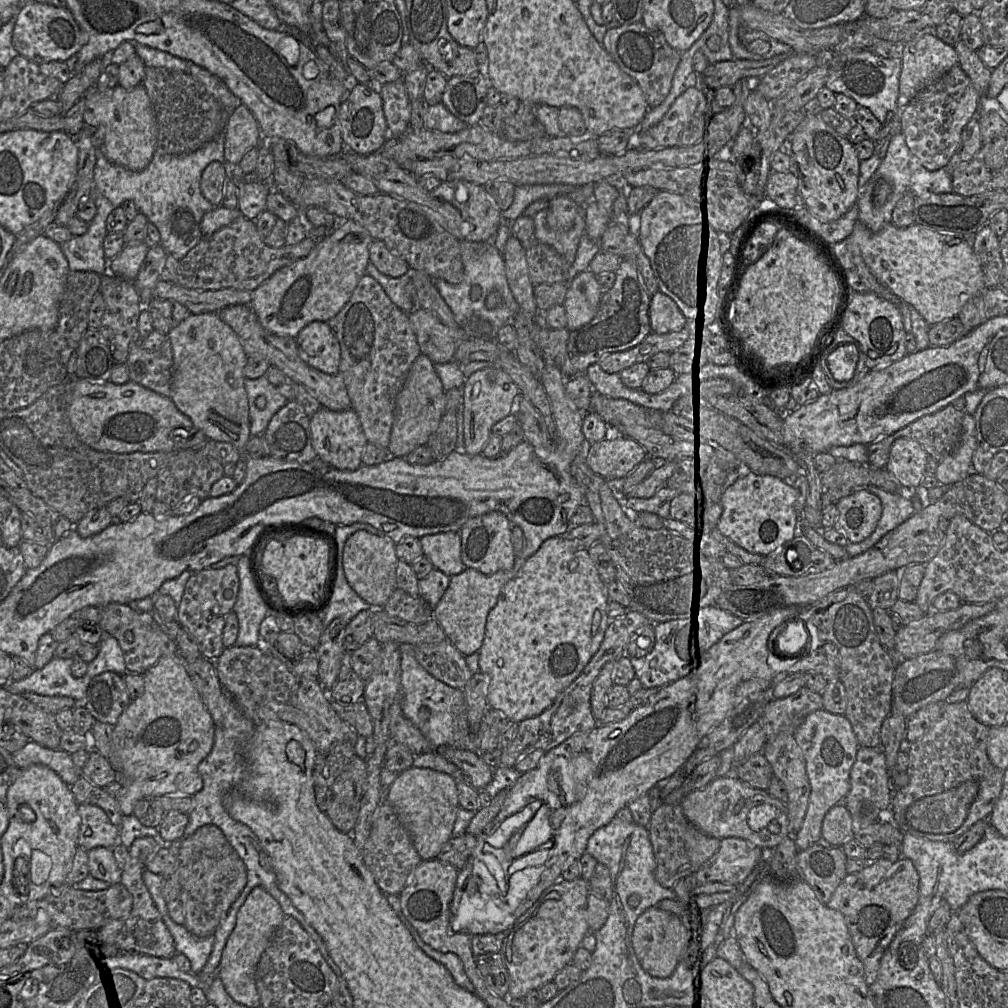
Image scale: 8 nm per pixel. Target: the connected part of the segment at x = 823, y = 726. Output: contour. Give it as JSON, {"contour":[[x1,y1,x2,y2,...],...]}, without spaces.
{"contour":[[820,709,809,714,794,733,806,760,811,795,803,825,794,836,798,852,816,844,822,837,822,824,827,812,843,802,851,788,850,772,860,748,850,721,845,715]]}

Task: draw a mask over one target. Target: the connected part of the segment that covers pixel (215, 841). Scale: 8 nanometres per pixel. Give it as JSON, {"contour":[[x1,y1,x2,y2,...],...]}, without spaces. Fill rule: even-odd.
{"contour":[[204,825,191,836,183,837,176,842,178,842,176,869,170,876,174,876,181,886,181,899,186,918,184,926,196,937,212,936,247,884,246,866,216,825]]}

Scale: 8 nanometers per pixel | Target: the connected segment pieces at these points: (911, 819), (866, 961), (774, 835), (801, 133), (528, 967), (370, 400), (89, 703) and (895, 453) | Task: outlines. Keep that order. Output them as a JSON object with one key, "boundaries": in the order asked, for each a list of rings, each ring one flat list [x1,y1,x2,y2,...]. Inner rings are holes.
{"boundaries":[[[945,701,942,703,942,714,937,723,920,739,911,744,908,756,909,766,906,770,909,776,909,783,907,786,896,789,892,794,891,807,889,811,889,819,897,826,897,828,904,834,911,834,916,837,925,838,931,841,952,842,981,820,986,820,991,815,997,801,1000,798,1003,788,1004,771,992,764,989,759,988,746,988,726,978,721,972,714,967,701,949,703]],[[905,857,897,861,880,858,867,862,860,872,847,874,833,893,827,905,845,917,868,986,875,982,885,950,914,911,918,898,919,874,913,862]],[[732,767,726,776,717,777,706,787,688,794,681,803,686,818,714,838,738,837,761,849,774,849,791,835,787,805,767,790,752,787,737,777,737,767]],[[816,106,808,110,793,133,783,141,783,149,794,160,804,205,819,220,837,220,856,204,860,193,858,179,861,161,855,145,826,124,816,112]],[[580,877,572,881,560,879,544,890,534,905,517,919,510,931,506,932,501,953,510,975,508,999,524,999,530,991,538,990,544,984,553,981,556,974,572,962,582,940,590,933,587,922,587,898,589,893,589,881]],[[366,273,359,280,348,302,336,316,328,321,328,324,340,344,339,375,345,383,351,408,360,419,368,443,388,449,396,397,413,362,422,354,408,313,399,309,387,296,383,287]],[[104,672,92,679,89,684,85,700,78,705,83,705,93,715,96,721,115,725,120,715,130,705,127,687,123,675,115,672]],[[907,437,897,439,890,449,885,469,890,472,906,490,920,487,926,474,929,454,915,440]]]}

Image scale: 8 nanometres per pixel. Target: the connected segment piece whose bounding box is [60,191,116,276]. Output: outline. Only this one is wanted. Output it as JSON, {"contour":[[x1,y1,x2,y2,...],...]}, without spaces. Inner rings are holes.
{"contour":[[95,191,94,202,97,212,89,223,87,232,73,236,60,246,71,272,90,271,103,276,109,272,109,262,112,260,106,258,104,252,104,240,108,235,107,219,116,207]]}

